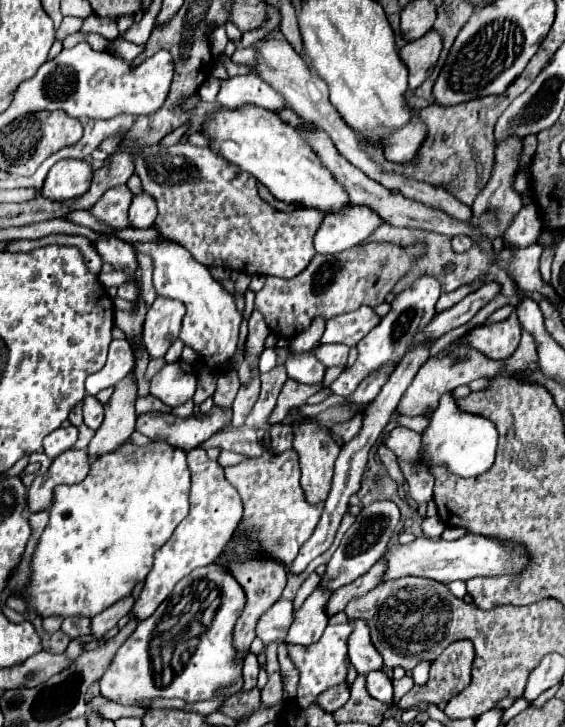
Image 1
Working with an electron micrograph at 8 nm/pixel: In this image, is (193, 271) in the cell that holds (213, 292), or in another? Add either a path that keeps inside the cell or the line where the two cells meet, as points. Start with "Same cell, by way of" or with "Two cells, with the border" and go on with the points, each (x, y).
Same cell, by way of (202, 282)

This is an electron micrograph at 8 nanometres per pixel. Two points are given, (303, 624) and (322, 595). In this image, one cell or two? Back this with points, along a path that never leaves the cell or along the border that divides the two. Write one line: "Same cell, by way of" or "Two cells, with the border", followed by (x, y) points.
Same cell, by way of (312, 610)

